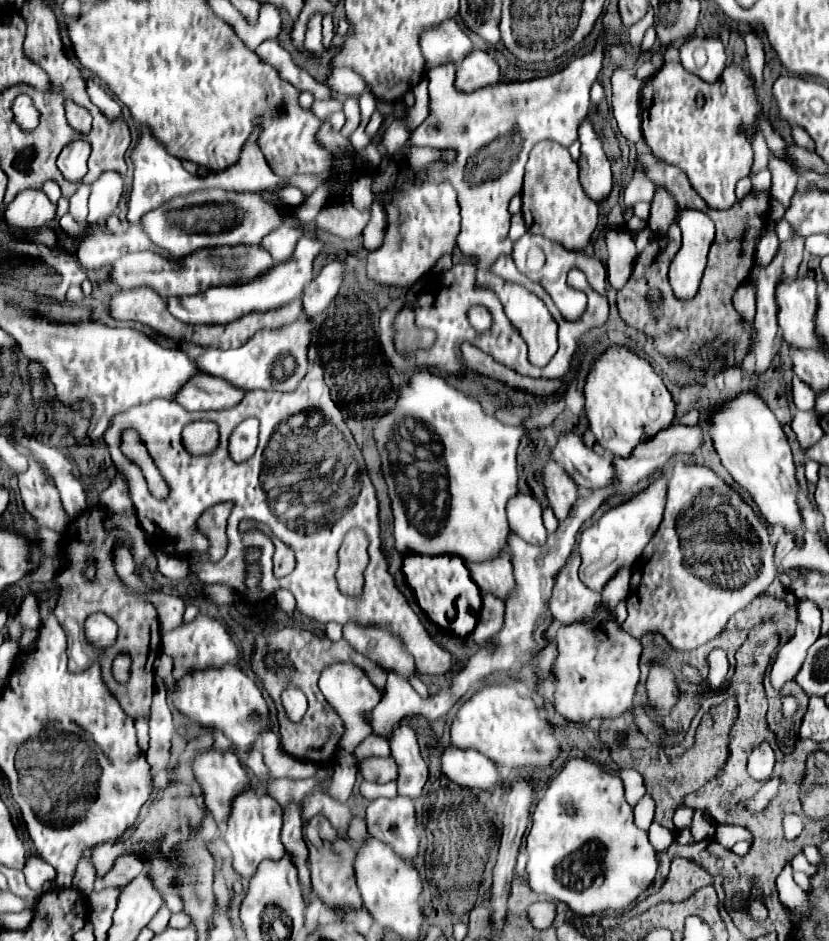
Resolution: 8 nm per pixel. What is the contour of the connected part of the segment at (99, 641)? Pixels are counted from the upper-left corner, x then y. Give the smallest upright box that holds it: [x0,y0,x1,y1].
[85,613,117,649]

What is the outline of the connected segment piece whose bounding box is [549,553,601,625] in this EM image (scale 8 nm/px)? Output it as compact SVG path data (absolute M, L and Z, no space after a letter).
M577 553L569 557L565 569L561 569L557 577L557 585L553 589L553 597L549 601L551 613L557 623L571 625L575 621L585 621L593 617L593 613L601 607L601 593L587 589L577 575L579 557Z

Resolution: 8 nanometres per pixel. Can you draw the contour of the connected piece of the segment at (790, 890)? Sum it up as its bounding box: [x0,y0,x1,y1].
[777,865,813,915]

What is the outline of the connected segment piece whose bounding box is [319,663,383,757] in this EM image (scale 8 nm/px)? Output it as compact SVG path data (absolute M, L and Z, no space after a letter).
M337 663L337 665L325 667L325 671L321 673L321 679L319 679L319 689L325 695L325 699L335 707L335 711L341 715L341 719L345 723L345 735L341 739L341 747L339 747L337 755L339 757L351 755L353 749L365 737L369 737L373 733L367 715L383 699L383 691L379 691L377 687L373 687L371 681L367 679L366 673L351 663Z

